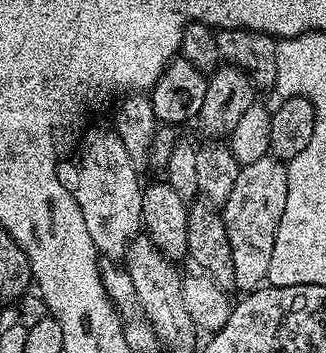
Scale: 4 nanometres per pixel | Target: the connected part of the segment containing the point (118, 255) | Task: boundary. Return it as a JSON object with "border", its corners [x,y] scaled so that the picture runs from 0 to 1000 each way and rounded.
{"border":[[[350,368],[279,374],[230,476],[230,521],[215,524],[236,584],[248,584],[248,618],[261,618],[261,643],[273,652],[273,674],[285,674],[291,711],[307,728],[328,734],[331,725],[340,742],[374,739],[390,722],[390,700],[433,657],[442,524],[426,521],[414,476],[417,456],[396,448],[396,425],[383,425]]]}

